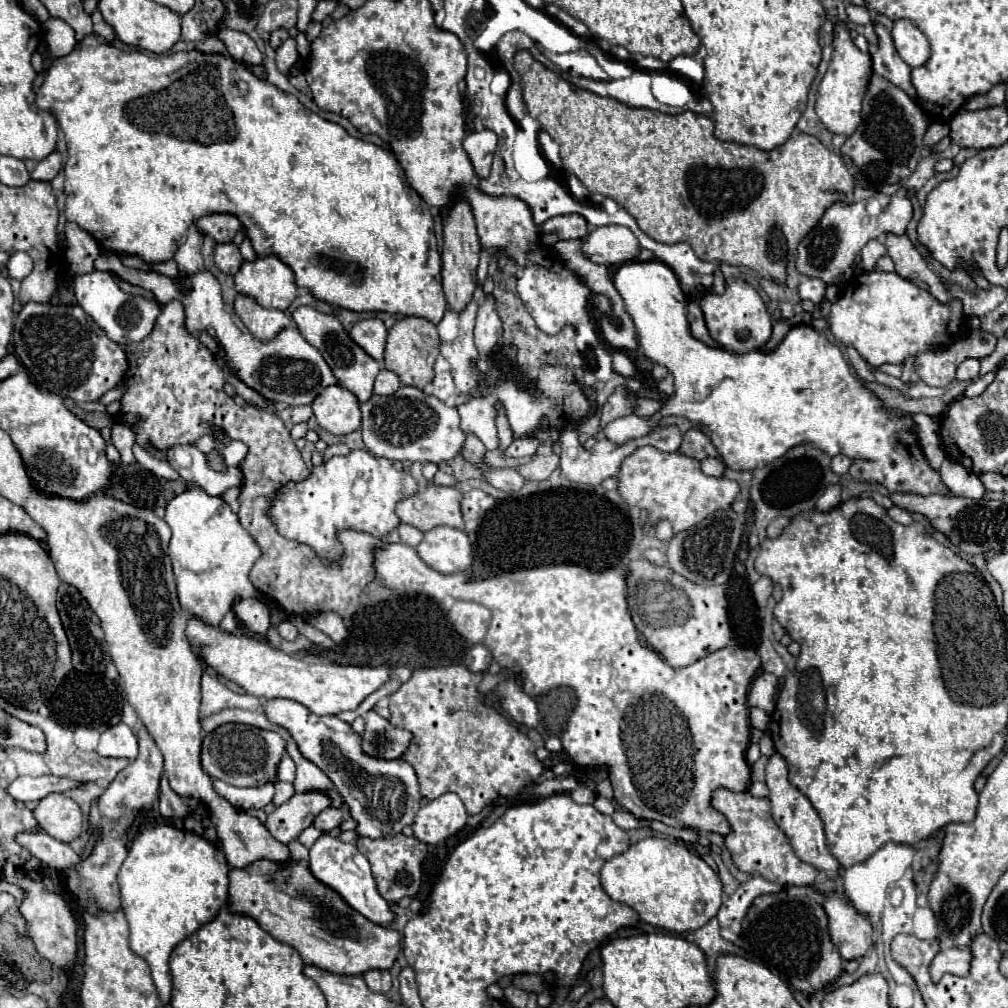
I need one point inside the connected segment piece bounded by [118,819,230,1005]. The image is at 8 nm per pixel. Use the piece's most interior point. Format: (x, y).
(172, 882)

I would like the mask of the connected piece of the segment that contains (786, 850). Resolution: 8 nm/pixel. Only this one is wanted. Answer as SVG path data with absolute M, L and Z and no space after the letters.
M718 787L712 793L712 805L716 811L724 813L726 819L732 825L732 833L726 835L726 847L732 853L732 861L734 865L744 871L744 873L752 873L752 875L760 875L764 879L770 879L772 883L792 883L792 885L812 885L818 877L818 869L800 861L786 835L778 829L778 825L774 823L772 815L770 815L770 799L768 797L752 797L748 791L742 793L734 793L730 789Z

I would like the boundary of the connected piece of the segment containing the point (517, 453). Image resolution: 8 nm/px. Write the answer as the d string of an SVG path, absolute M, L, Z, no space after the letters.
M532 437L516 439L516 441L506 449L506 455L512 455L512 457L526 457L526 455L534 455L536 447L538 447L538 441L532 441Z

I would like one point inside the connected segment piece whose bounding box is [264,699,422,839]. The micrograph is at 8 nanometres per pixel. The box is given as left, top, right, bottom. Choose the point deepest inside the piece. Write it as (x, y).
(378, 793)

